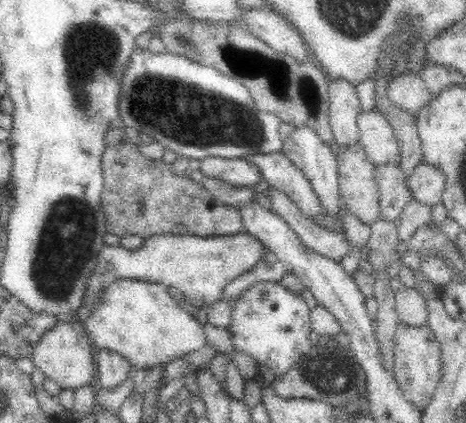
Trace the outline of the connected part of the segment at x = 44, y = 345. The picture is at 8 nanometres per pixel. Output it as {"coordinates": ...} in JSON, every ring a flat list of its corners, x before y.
{"coordinates":[[80,321,59,322,46,332,33,350,30,359,45,378,54,380,63,390,77,390,95,385,96,364,91,354,90,337]]}

